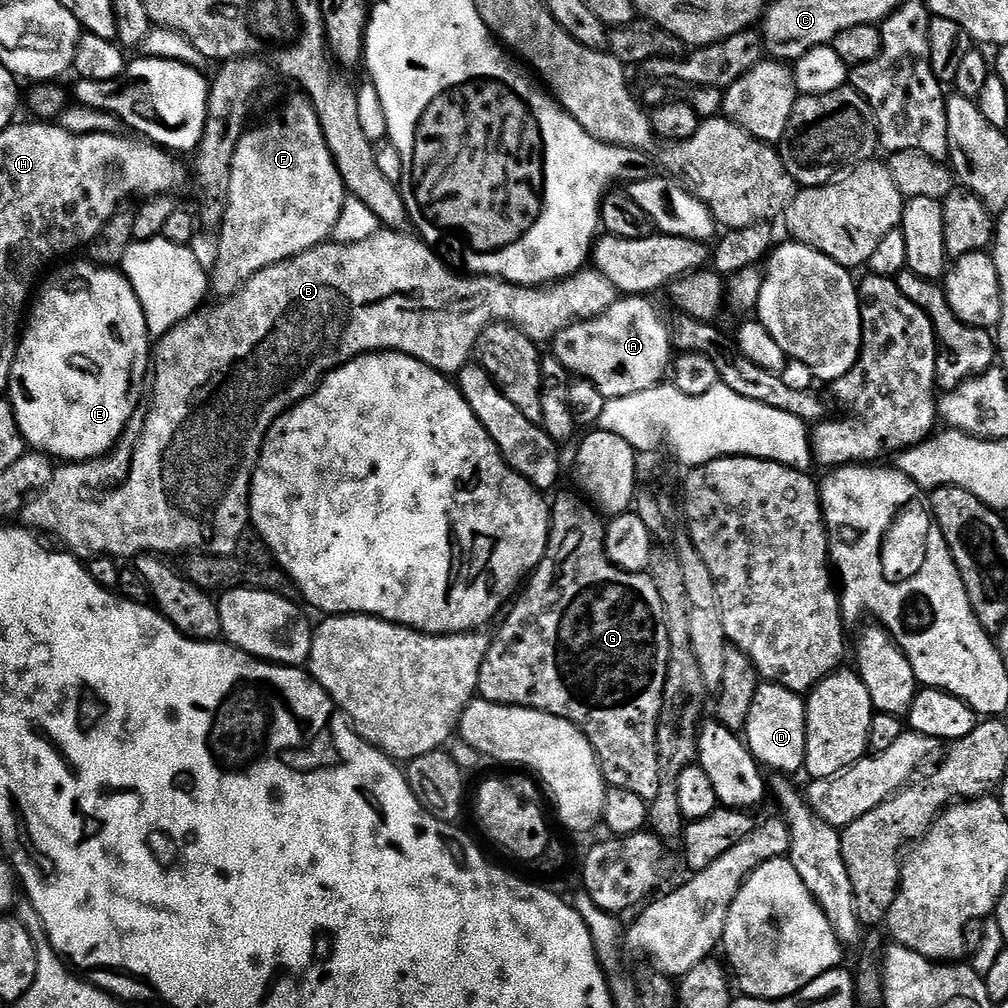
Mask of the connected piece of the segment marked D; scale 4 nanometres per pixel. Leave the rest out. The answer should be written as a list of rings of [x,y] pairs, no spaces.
[[[775,682],[761,683],[750,708],[747,732],[748,749],[765,769],[774,768],[778,774],[801,771],[808,757],[808,705],[805,697]]]

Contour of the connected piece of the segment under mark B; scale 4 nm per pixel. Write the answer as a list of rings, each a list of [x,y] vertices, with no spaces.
[[[381,230],[373,234],[366,242],[353,244],[337,244],[329,242],[311,248],[309,252],[298,254],[289,260],[278,262],[266,270],[262,270],[248,280],[248,283],[239,292],[227,297],[217,308],[205,307],[197,310],[193,316],[183,320],[178,326],[171,328],[159,341],[158,349],[154,354],[154,388],[153,408],[148,412],[148,421],[144,424],[144,433],[140,436],[140,445],[132,456],[132,465],[128,468],[128,477],[124,484],[112,488],[108,492],[108,500],[102,493],[108,486],[108,478],[114,468],[126,465],[130,460],[132,446],[121,439],[115,450],[97,460],[70,462],[53,471],[52,480],[36,499],[24,507],[20,513],[21,523],[35,531],[50,532],[58,536],[76,554],[92,552],[93,557],[106,556],[132,556],[139,558],[145,554],[168,554],[164,552],[180,552],[183,548],[192,548],[196,552],[206,552],[209,556],[235,556],[241,550],[240,543],[244,540],[244,531],[250,528],[250,501],[252,499],[252,476],[256,473],[256,466],[260,463],[260,453],[264,450],[264,442],[272,423],[284,415],[294,404],[300,403],[316,385],[335,368],[341,368],[355,356],[367,356],[370,352],[401,352],[421,360],[426,366],[445,374],[459,373],[473,359],[480,343],[480,336],[491,324],[511,322],[521,332],[525,332],[537,346],[555,341],[560,331],[566,330],[573,321],[594,319],[614,306],[618,299],[618,289],[610,278],[606,278],[595,270],[585,270],[568,277],[567,280],[557,280],[555,284],[543,286],[529,286],[526,284],[512,284],[508,280],[501,280],[494,276],[477,276],[475,274],[460,274],[455,276],[453,269],[423,239],[415,235],[407,236],[404,230]]]

